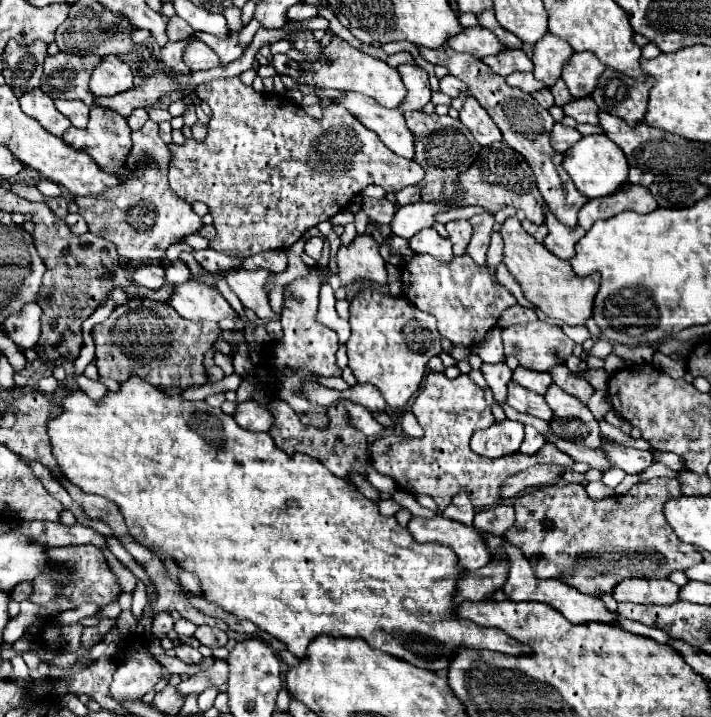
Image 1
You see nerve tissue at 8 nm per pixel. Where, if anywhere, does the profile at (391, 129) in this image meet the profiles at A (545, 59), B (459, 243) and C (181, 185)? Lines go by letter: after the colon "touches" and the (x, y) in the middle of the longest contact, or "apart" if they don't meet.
A: apart
B: apart
C: touches (371, 130)

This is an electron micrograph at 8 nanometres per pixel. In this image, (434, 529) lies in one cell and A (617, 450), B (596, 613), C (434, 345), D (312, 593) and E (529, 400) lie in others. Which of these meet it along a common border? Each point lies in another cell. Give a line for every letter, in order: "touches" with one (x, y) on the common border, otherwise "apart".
A: apart
B: touches (486, 545)
C: apart
D: touches (438, 544)
E: apart

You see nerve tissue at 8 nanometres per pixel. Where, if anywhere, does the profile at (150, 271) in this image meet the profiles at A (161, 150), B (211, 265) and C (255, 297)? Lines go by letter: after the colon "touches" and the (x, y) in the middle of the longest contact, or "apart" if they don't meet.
A: touches (140, 263)
B: apart
C: apart

